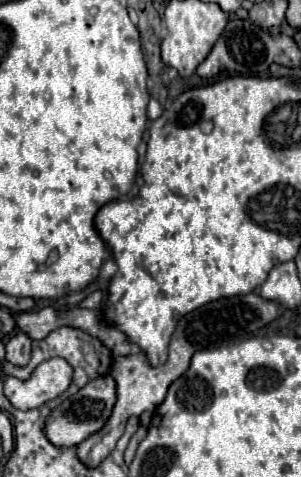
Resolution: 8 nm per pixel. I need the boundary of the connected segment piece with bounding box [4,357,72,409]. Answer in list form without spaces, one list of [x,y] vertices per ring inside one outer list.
[[[52,357],[44,361],[44,375],[30,375],[26,381],[6,377],[4,395],[16,409],[34,409],[66,391],[70,381],[72,369],[68,361]]]

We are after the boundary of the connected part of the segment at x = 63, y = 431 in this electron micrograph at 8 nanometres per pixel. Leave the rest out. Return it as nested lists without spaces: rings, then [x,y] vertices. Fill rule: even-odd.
[[[110,375],[96,377],[94,381],[88,381],[78,393],[70,395],[62,405],[58,405],[50,417],[44,423],[44,435],[46,439],[56,447],[76,447],[86,437],[94,435],[102,425],[106,425],[116,397],[116,385]]]

